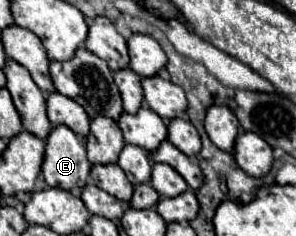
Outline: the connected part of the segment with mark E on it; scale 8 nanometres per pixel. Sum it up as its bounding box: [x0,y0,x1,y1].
[41,125,91,191]

